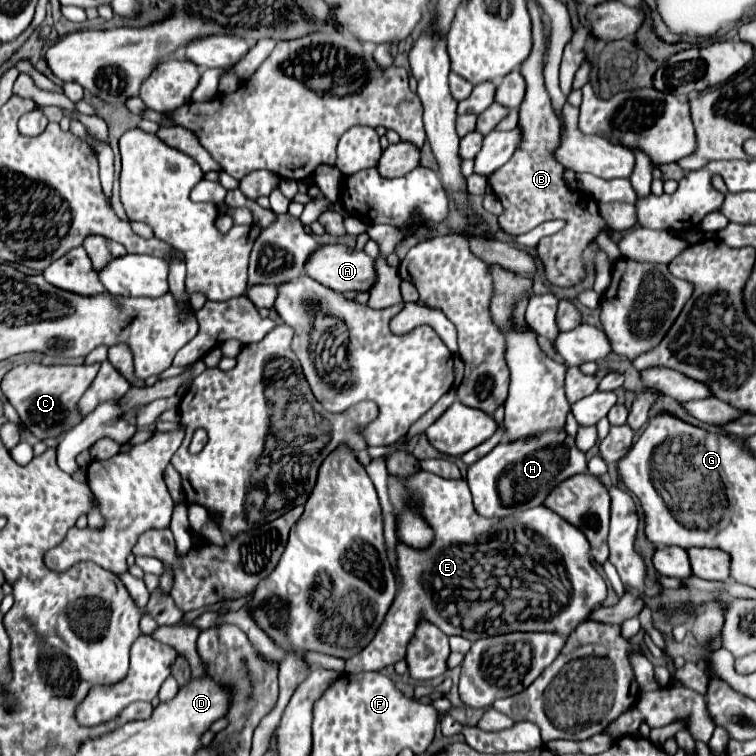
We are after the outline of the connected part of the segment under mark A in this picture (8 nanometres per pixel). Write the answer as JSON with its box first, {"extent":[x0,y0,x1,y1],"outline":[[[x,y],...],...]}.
{"extent":[305,244,377,292],"outline":[[[335,244],[335,246],[319,246],[317,252],[313,252],[313,258],[307,260],[305,272],[309,278],[315,278],[319,284],[331,288],[333,292],[369,292],[373,288],[373,282],[377,282],[375,272],[375,260],[367,256],[365,252]]]}

